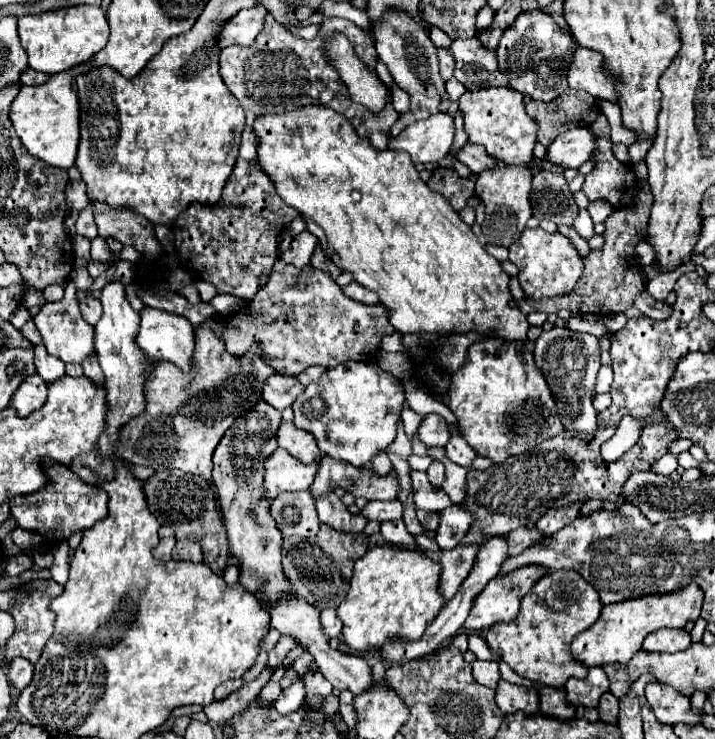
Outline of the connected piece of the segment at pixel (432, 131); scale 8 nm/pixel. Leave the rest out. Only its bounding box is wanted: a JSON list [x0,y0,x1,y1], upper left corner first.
[390,113,454,163]

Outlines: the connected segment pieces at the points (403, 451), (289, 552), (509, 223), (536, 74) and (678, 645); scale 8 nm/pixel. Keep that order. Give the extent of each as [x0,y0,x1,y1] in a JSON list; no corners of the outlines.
[[388,423,412,459],[282,525,368,609],[476,165,532,247],[498,11,574,101],[642,629,692,653]]

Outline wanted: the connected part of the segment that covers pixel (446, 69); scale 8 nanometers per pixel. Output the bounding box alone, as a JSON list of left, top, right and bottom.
[438,47,454,81]

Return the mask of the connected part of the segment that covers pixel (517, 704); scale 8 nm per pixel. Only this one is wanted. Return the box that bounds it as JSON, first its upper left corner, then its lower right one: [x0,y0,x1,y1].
[496,681,540,715]

